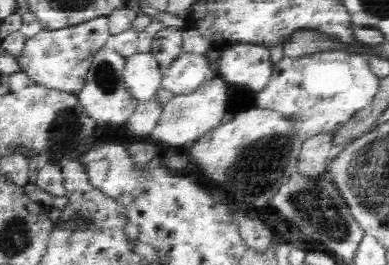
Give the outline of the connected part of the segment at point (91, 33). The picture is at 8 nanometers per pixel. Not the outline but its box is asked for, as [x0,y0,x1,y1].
[16,16,110,94]

